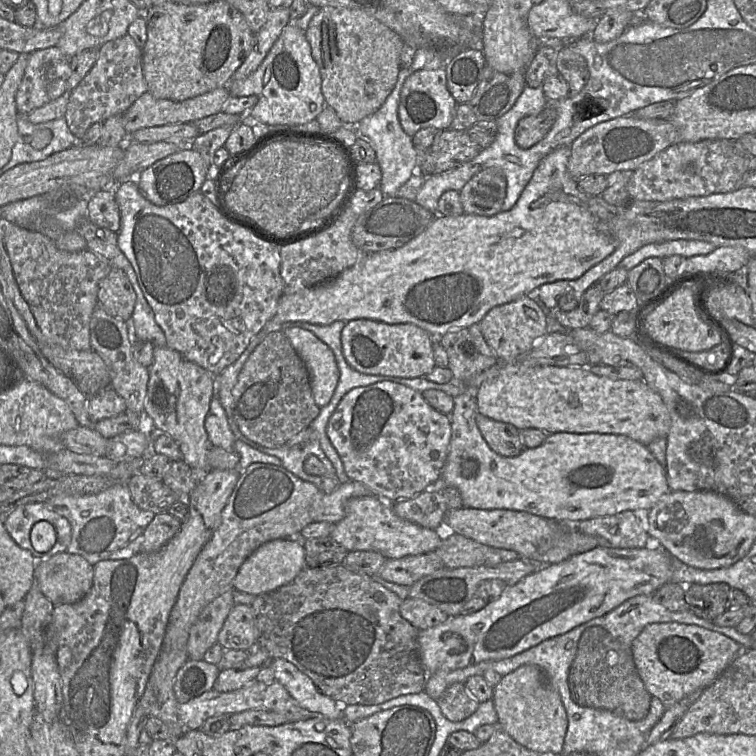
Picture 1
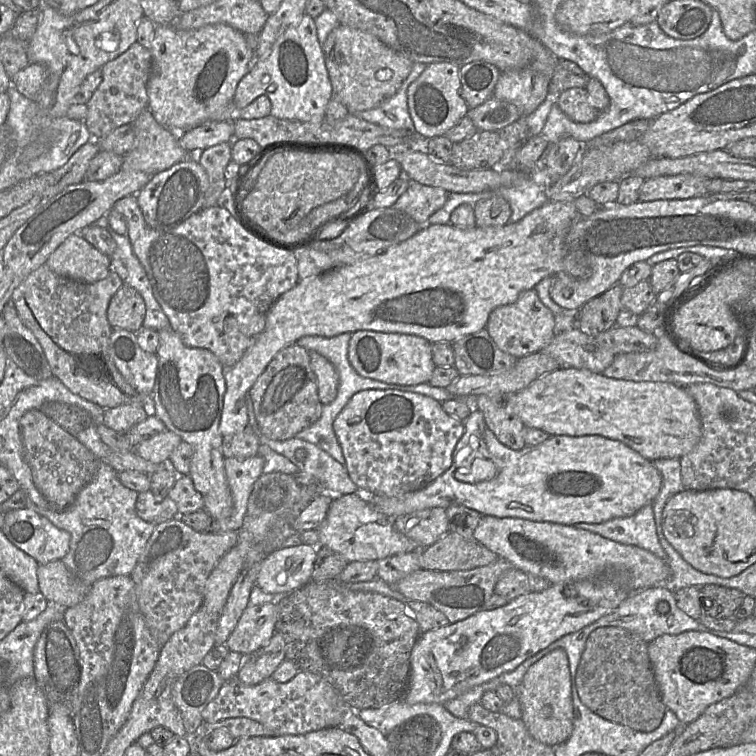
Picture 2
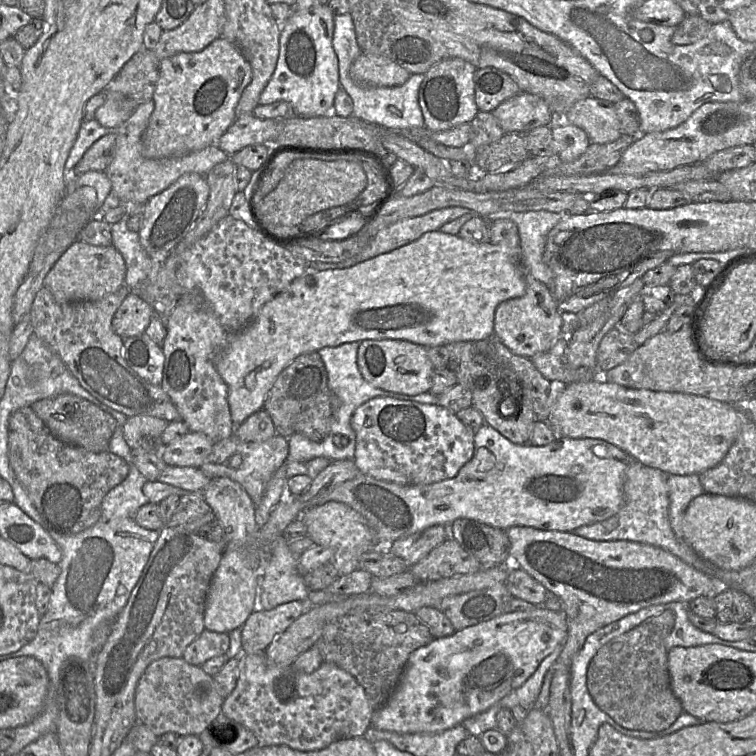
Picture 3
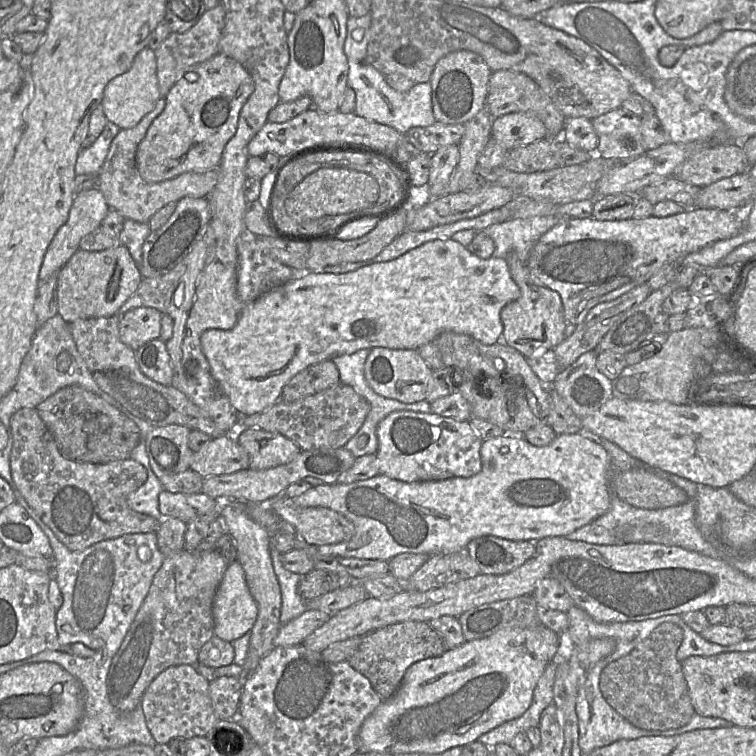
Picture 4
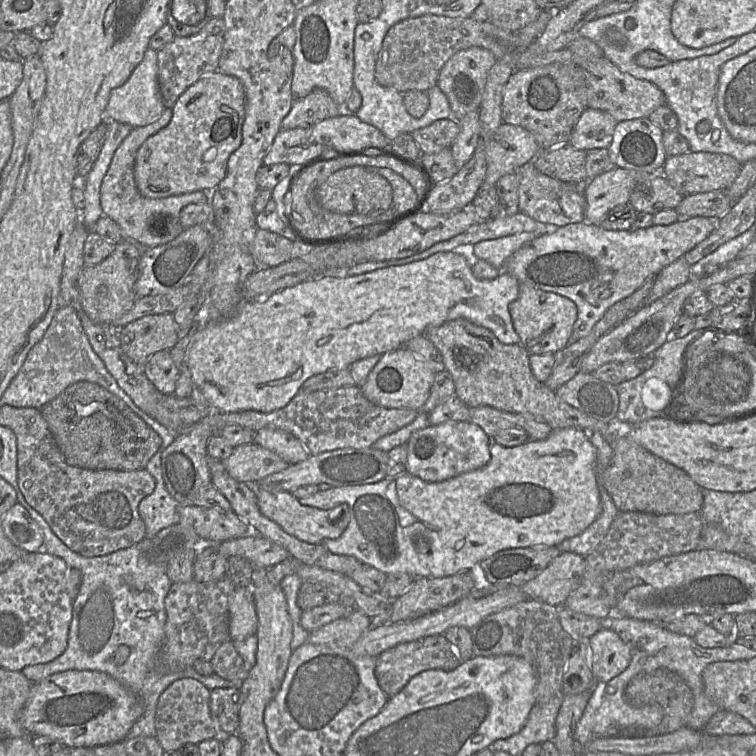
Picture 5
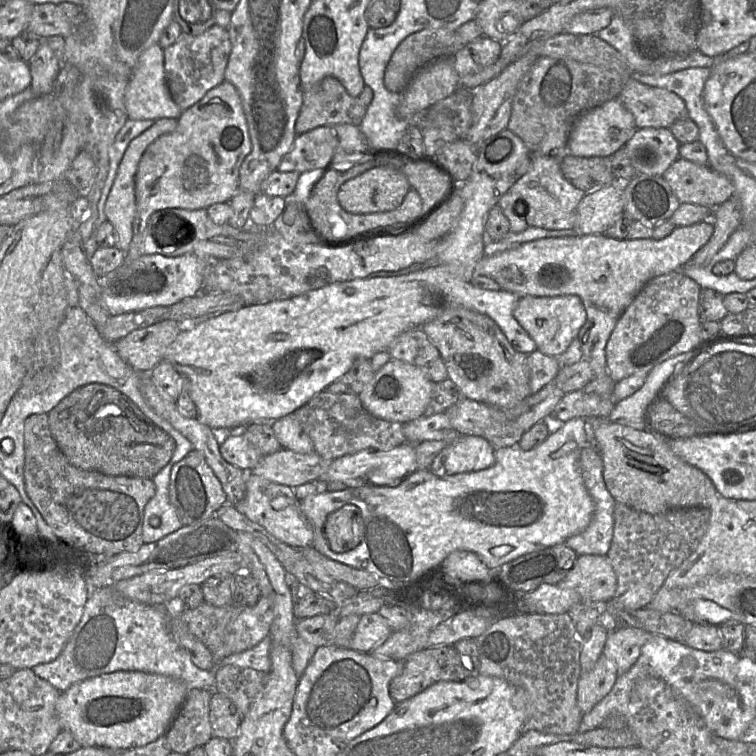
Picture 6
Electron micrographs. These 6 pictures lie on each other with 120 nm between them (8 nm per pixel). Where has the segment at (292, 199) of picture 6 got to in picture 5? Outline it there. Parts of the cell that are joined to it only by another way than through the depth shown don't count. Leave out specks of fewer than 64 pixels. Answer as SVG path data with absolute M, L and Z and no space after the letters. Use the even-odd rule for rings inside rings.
M289 165L289 167L289 174L271 190L271 199L265 209L255 215L255 220L259 229L279 234L291 241L299 241L296 234L297 228L289 223L285 216L284 198L290 191L292 179L302 168L302 165Z

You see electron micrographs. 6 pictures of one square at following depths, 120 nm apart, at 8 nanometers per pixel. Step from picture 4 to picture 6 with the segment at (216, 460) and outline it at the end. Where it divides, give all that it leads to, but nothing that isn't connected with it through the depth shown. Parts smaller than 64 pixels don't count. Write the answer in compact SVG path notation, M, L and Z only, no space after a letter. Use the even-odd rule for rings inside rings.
M287 449L264 455L259 463L247 473L269 481L296 488L318 481L333 459L326 459L313 452L301 454Z

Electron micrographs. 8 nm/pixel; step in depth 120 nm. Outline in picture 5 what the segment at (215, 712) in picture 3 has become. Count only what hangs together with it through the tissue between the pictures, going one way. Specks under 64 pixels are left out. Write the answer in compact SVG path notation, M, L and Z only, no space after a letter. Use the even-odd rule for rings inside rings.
M193 678L174 681L159 696L155 713L156 739L164 751L178 751L187 743L199 744L202 741L219 738L221 734L210 710L210 690Z

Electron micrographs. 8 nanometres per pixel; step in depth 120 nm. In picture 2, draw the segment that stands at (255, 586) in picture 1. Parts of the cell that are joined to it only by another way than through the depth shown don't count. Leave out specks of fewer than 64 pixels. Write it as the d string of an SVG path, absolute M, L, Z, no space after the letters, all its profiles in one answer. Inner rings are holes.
M301 543L267 554L260 562L255 586L278 597L306 585L311 581L316 547Z

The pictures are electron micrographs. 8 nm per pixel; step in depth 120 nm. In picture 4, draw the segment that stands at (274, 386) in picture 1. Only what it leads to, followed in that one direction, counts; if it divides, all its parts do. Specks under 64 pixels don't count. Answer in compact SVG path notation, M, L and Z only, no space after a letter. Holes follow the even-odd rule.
M330 359L312 364L296 374L283 388L277 402L295 402L340 383L337 366Z

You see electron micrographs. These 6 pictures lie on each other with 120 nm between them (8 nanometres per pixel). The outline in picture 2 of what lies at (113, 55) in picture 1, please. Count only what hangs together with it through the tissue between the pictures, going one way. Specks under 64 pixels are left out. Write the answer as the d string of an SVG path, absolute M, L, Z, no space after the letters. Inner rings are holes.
M137 42L100 68L102 81L85 104L87 114L83 120L92 138L100 139L113 129L132 123L147 107L146 84L150 70L151 53Z

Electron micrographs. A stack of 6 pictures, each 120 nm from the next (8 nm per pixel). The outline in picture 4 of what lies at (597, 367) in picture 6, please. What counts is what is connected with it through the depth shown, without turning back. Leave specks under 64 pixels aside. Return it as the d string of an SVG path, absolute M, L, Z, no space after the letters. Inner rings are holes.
M686 208L678 214L602 221L562 218L536 242L526 262L533 279L557 291L566 321L581 324L597 304L614 300L646 283L660 268L743 230L748 208Z

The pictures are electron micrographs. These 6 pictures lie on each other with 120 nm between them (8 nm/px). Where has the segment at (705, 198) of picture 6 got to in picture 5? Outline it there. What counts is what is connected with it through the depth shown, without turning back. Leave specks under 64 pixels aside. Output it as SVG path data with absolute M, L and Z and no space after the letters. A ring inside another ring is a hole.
M690 151L668 157L662 169L662 174L675 189L686 196L727 189L739 175L741 165L737 159L727 154Z

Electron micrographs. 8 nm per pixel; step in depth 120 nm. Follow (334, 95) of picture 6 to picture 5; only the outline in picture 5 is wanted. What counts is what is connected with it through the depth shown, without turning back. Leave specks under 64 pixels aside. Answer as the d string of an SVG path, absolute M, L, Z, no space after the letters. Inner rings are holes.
M316 88L305 97L294 99L289 113L282 120L282 128L308 127L346 112L344 106L338 105L327 91Z

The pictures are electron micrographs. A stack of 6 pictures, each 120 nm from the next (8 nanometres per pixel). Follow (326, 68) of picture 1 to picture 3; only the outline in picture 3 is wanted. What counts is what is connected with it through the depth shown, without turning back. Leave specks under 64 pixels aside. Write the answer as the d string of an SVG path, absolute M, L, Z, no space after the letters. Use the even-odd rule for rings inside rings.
M361 53L349 69L351 78L358 84L379 87L403 85L411 73L392 60L377 55Z

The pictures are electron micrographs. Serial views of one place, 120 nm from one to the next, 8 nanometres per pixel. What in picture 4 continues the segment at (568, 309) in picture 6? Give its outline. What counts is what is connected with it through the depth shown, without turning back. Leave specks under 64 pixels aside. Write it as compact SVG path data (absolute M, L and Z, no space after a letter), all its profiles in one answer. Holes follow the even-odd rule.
M510 252L505 260L512 278L520 287L521 295L501 310L500 317L503 324L501 340L528 359L548 349L554 349L565 339L567 321L562 299L557 291L536 282L526 262L521 261L515 252Z

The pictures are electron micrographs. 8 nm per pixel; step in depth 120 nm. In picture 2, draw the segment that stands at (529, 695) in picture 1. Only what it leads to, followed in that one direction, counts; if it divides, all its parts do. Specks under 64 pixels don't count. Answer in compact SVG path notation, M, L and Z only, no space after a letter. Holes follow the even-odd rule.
M557 649L530 666L515 689L521 720L537 741L551 747L565 742L573 730L572 683L567 653Z

